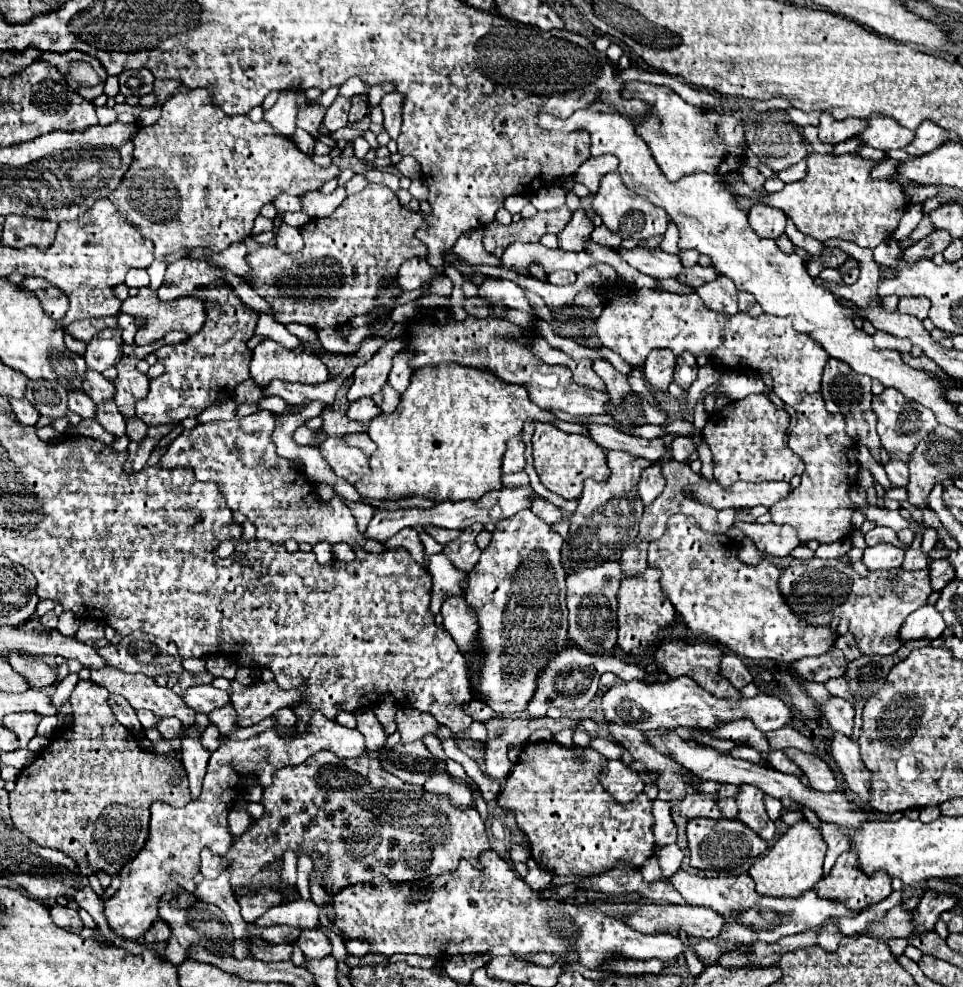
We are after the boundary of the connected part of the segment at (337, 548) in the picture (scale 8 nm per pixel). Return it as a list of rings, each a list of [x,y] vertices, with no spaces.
[[[344,542],[332,546],[334,559],[343,562],[350,562],[355,559],[355,553],[352,547]]]

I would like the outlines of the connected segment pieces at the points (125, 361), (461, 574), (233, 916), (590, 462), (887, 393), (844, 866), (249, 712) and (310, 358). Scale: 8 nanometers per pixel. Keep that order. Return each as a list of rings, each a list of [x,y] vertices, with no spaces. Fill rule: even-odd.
[[[170,332],[170,334],[166,334],[166,338],[160,338],[160,342],[157,343],[145,346],[124,344],[124,354],[116,366],[118,378],[114,380],[114,386],[116,386],[114,402],[118,404],[118,410],[122,412],[124,418],[132,418],[136,400],[140,400],[148,394],[148,376],[140,374],[136,370],[136,364],[144,359],[148,353],[154,353],[166,344],[184,342],[188,338],[190,338],[190,334],[186,334],[186,332]]]
[[[442,552],[430,556],[428,572],[432,576],[432,604],[430,610],[432,614],[438,614],[442,608],[442,598],[446,594],[458,594],[462,596],[466,592],[466,578],[468,572],[458,570]]]
[[[222,872],[214,880],[202,880],[196,886],[194,896],[200,902],[218,906],[224,912],[224,916],[228,918],[228,922],[232,926],[234,938],[244,938],[248,924],[240,916],[240,906],[234,900],[234,894],[232,894],[232,888],[230,888],[230,882],[228,880],[230,880],[230,872]]]
[[[536,424],[536,432],[532,436],[532,448],[534,448],[534,464],[536,472],[542,480],[542,484],[550,490],[556,492],[558,496],[566,500],[576,500],[580,498],[582,484],[586,478],[596,478],[596,480],[606,480],[610,476],[610,468],[606,464],[606,452],[594,444],[588,436],[582,434],[568,434],[558,430],[554,424]]]
[[[884,388],[884,392],[880,396],[874,396],[872,408],[874,408],[876,416],[878,416],[878,436],[882,440],[882,446],[890,454],[898,454],[902,458],[906,458],[916,448],[918,440],[926,438],[930,434],[930,430],[938,426],[934,414],[928,408],[924,408],[922,404],[910,402],[908,398],[904,398],[894,388]]]
[[[846,850],[838,856],[832,872],[816,884],[816,892],[848,908],[866,908],[890,896],[892,886],[888,874],[862,874],[854,850]]]
[[[262,682],[258,686],[250,686],[246,692],[234,692],[230,696],[232,706],[236,710],[236,720],[240,726],[252,726],[272,716],[280,708],[290,708],[298,704],[300,690],[282,690],[276,682]]]
[[[264,338],[254,350],[252,364],[250,364],[250,376],[260,386],[268,386],[272,380],[302,382],[302,384],[322,384],[322,382],[328,380],[330,372],[328,372],[326,364],[308,346],[298,346],[296,350],[288,350],[288,348],[280,346],[278,342],[274,342],[270,338]]]

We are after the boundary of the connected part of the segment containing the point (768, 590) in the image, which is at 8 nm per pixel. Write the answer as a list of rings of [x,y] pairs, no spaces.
[[[674,514],[668,520],[666,532],[662,538],[652,540],[648,548],[648,564],[662,570],[662,590],[684,618],[688,628],[694,634],[706,634],[708,640],[718,642],[722,648],[732,650],[738,656],[746,658],[770,658],[778,662],[796,662],[806,656],[820,656],[828,652],[838,632],[830,626],[812,626],[796,618],[796,614],[786,606],[782,592],[778,590],[780,570],[768,562],[766,558],[760,560],[758,566],[748,566],[738,558],[738,542],[726,538],[724,534],[710,534],[704,532],[692,516]]]

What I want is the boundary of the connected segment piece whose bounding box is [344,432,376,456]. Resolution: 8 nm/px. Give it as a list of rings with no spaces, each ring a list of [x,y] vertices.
[[[362,432],[362,434],[346,434],[346,436],[344,436],[344,442],[346,442],[348,446],[358,446],[366,456],[374,454],[374,450],[376,450],[374,442],[370,440],[370,436],[368,436],[366,432]]]

